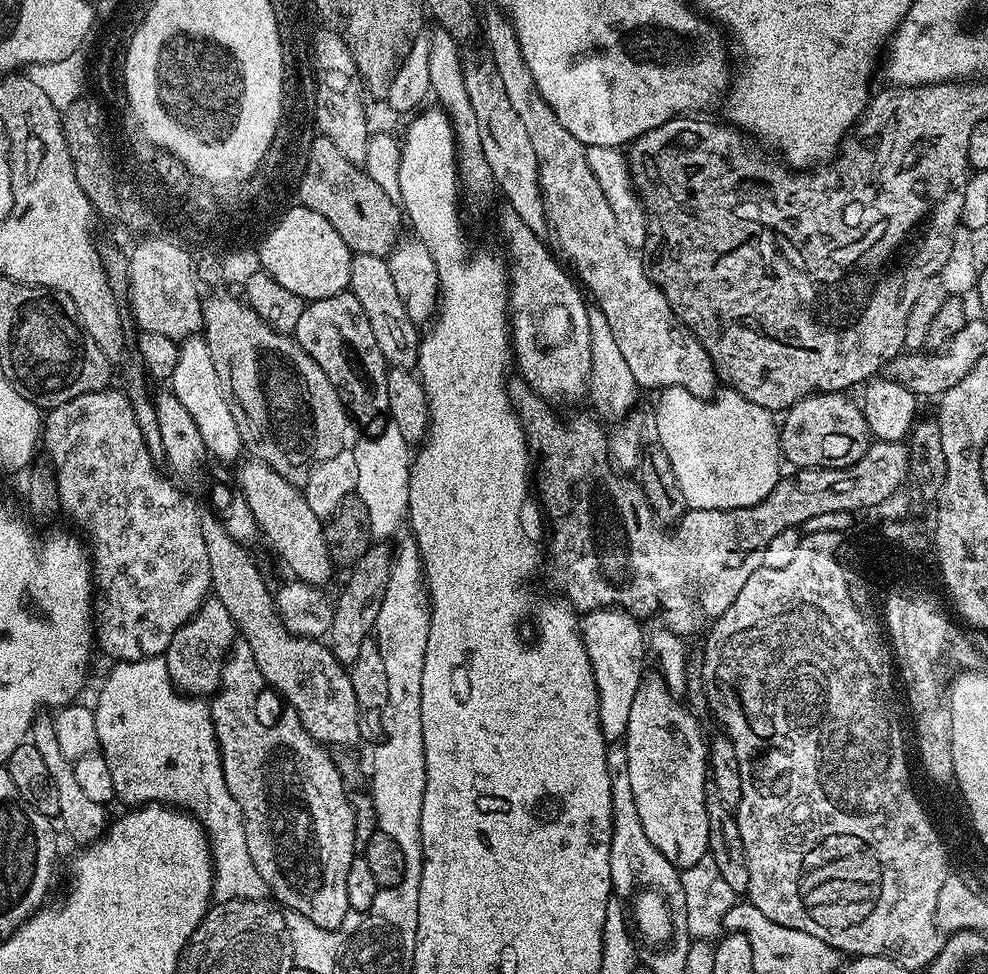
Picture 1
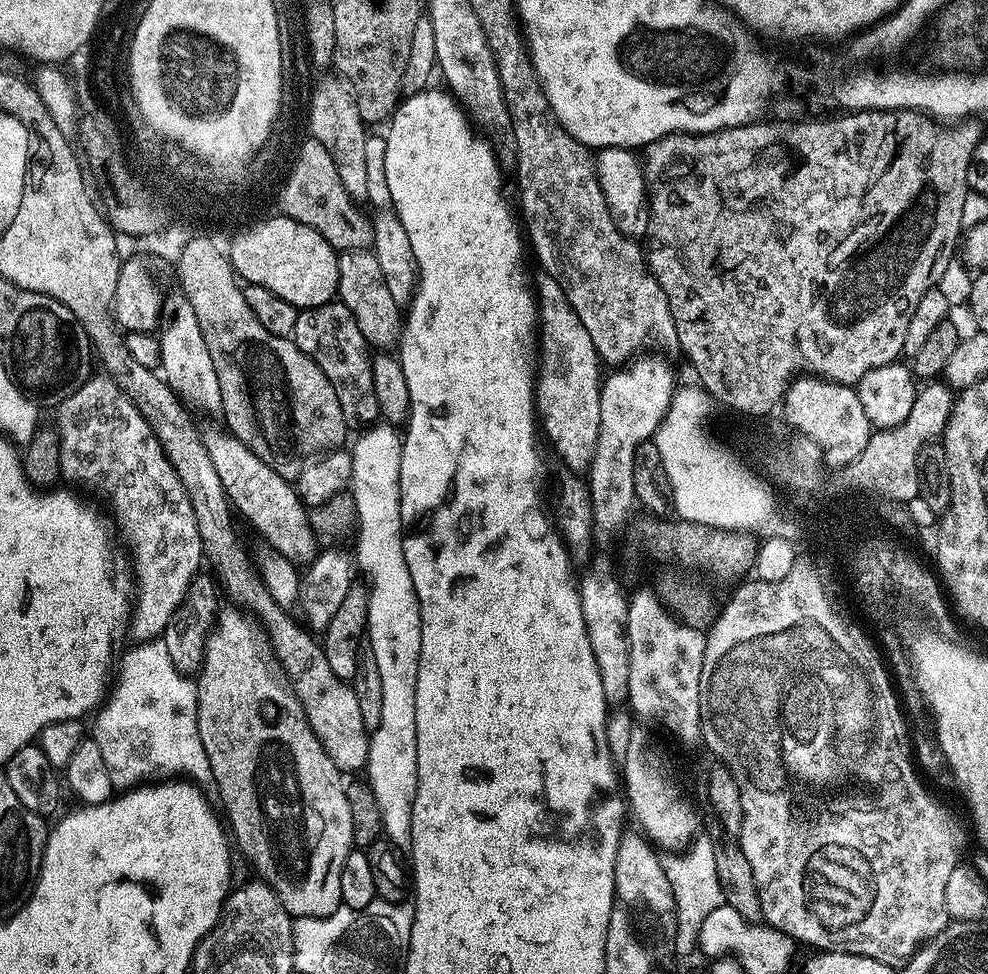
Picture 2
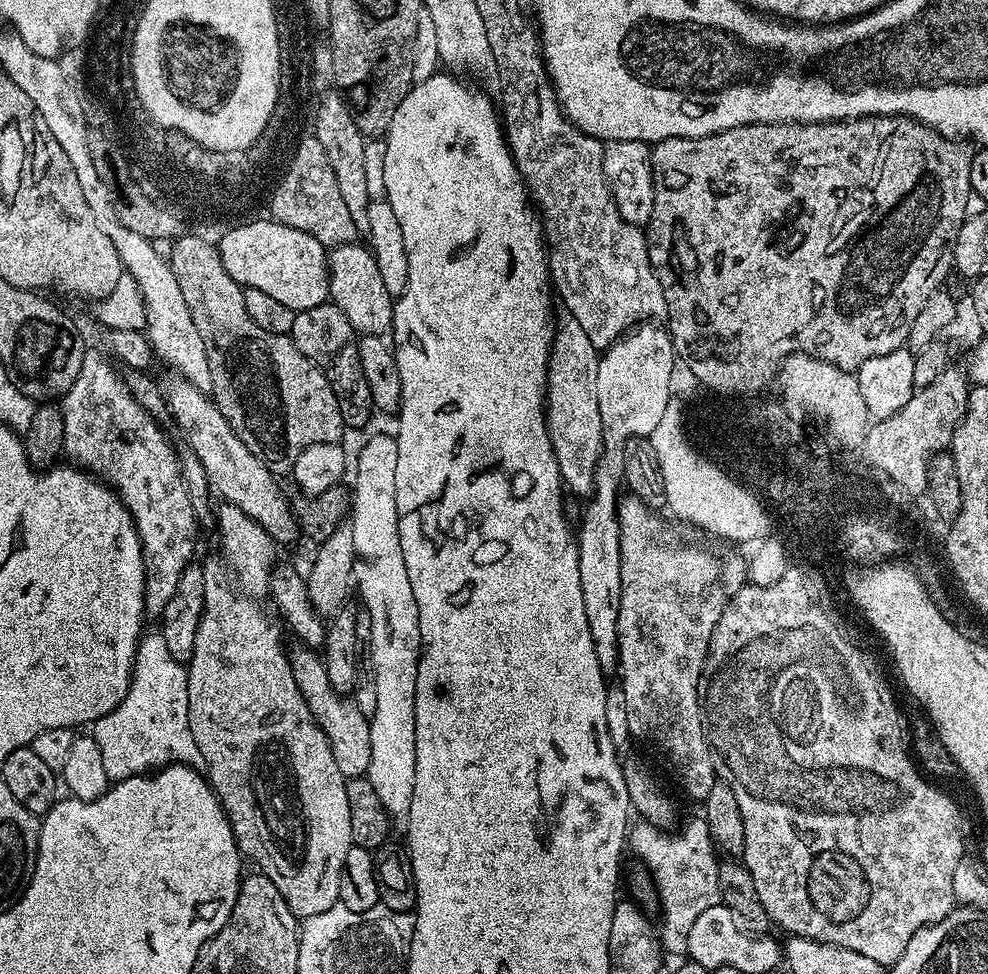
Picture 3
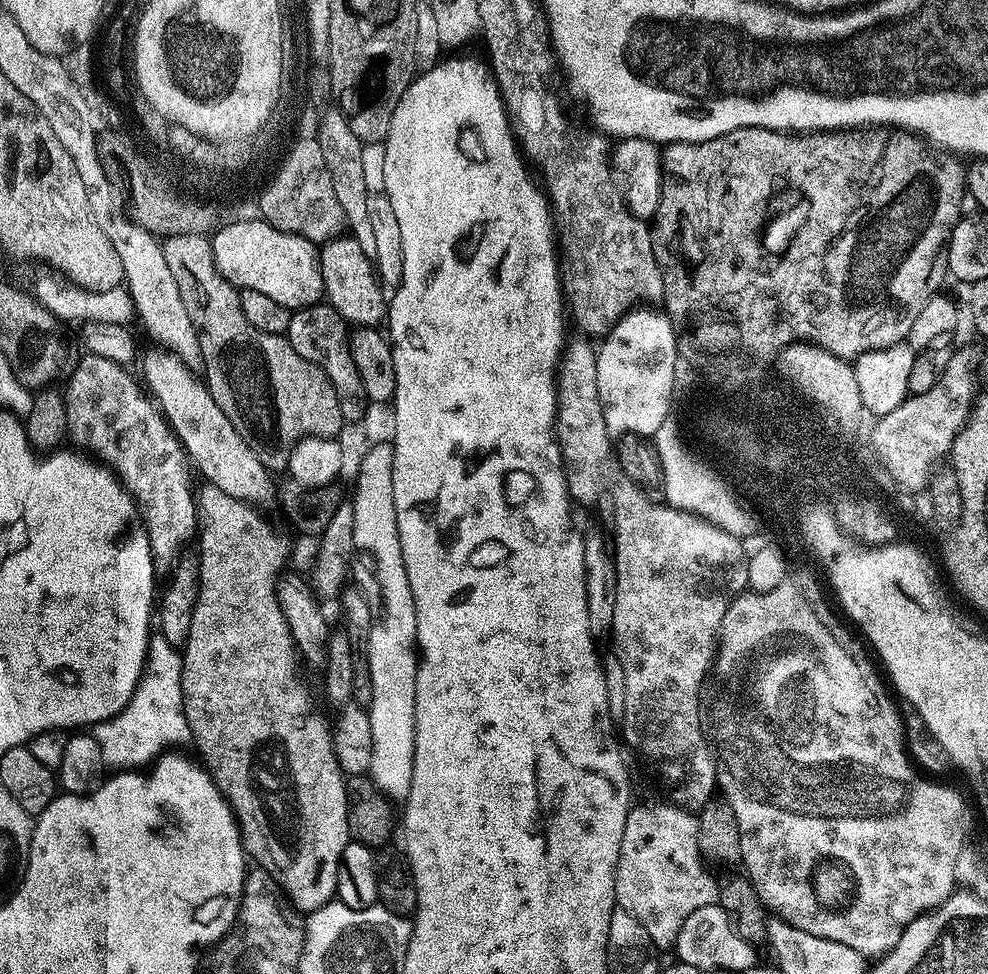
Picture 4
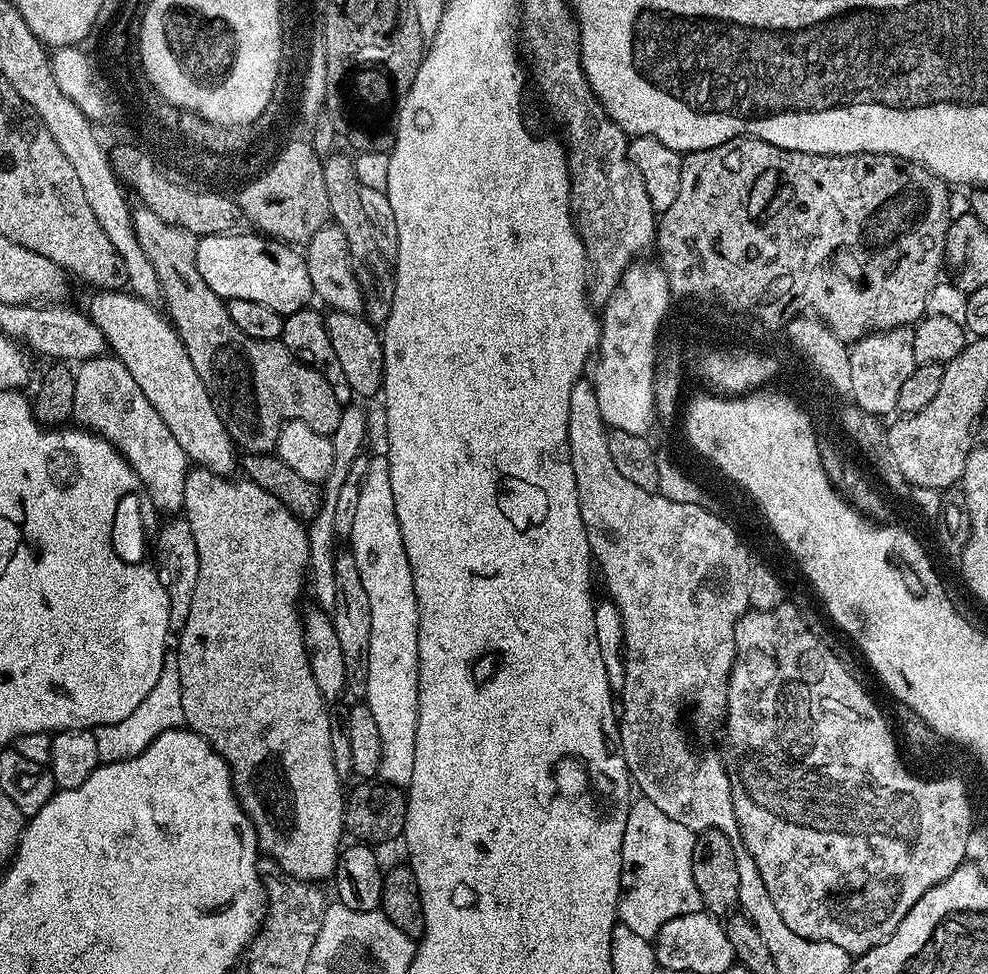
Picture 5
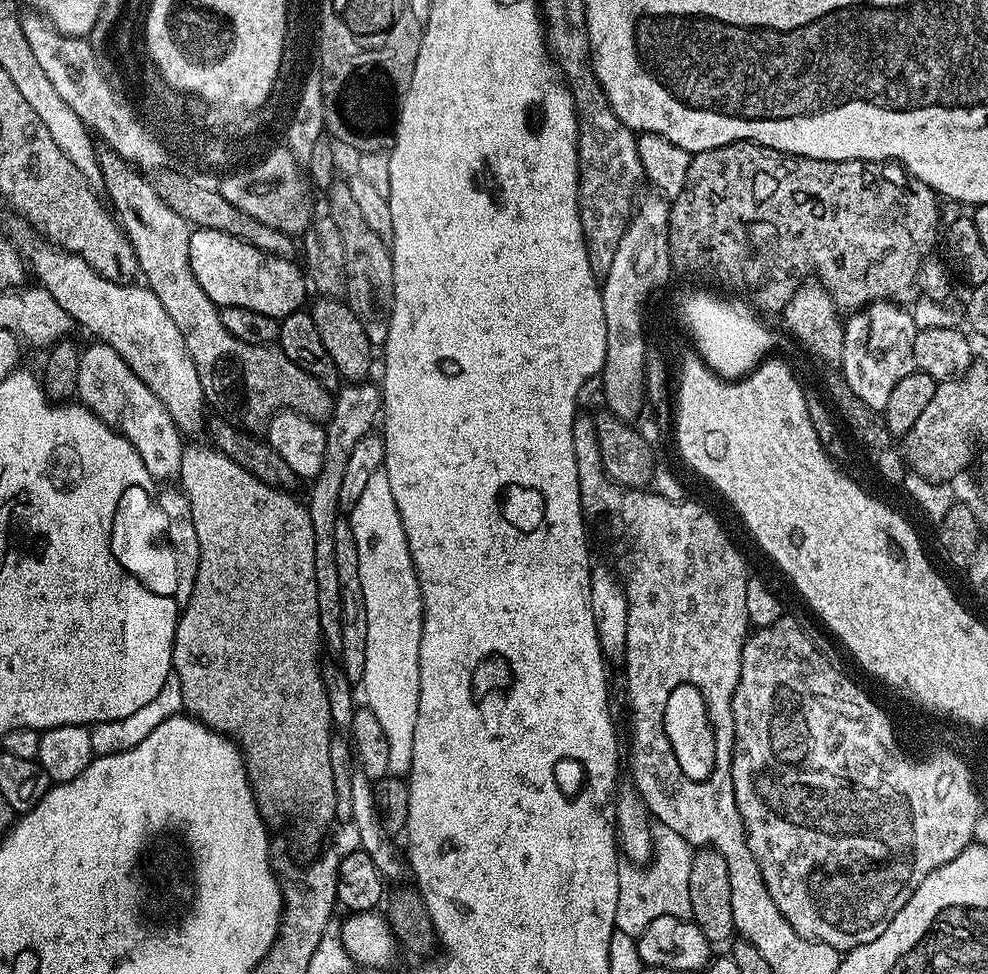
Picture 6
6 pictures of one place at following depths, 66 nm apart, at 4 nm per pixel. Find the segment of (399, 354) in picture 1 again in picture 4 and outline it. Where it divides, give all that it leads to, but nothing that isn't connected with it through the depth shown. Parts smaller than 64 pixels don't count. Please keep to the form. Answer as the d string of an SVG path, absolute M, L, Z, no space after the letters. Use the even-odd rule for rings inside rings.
M341 234L325 243L318 252L320 274L327 303L352 326L376 326L386 316L386 296L374 273L373 263L351 235Z

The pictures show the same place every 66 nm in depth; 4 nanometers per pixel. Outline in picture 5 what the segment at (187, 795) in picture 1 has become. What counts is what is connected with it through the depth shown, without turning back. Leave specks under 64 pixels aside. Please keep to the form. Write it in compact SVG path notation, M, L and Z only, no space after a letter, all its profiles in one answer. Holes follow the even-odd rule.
M169 654L164 658L162 674L158 682L154 682L154 690L142 698L142 702L134 710L134 714L129 714L127 718L122 718L122 722L113 724L100 724L96 727L96 741L98 742L98 754L105 764L113 764L119 760L129 760L131 756L137 756L142 750L154 742L164 732L171 728L178 728L184 724L182 714L182 690L180 689L180 679L178 678L178 666L175 655Z

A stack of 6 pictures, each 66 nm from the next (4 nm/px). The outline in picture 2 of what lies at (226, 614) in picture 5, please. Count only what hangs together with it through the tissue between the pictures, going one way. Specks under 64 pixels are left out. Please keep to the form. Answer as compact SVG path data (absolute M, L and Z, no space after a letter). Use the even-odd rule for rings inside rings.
M217 623L204 648L204 665L196 680L196 717L210 762L211 783L216 784L228 810L235 847L237 844L245 858L252 860L260 871L259 879L274 889L289 916L326 918L342 907L342 866L354 848L354 821L344 793L346 780L330 762L330 754L314 734L298 698L274 671L269 649L262 643L257 625L252 624Z

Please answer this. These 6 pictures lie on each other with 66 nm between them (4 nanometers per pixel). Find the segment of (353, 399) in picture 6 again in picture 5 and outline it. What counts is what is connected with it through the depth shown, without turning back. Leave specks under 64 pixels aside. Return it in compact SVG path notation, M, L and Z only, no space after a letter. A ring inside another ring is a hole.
M348 406L341 411L338 418L338 428L331 434L334 448L334 466L330 466L330 474L322 482L324 501L313 520L307 521L308 529L308 567L307 575L310 577L310 592L316 599L315 607L327 614L336 610L336 583L334 582L334 566L338 551L338 537L334 530L334 505L338 502L338 493L346 482L346 474L350 474L350 466L354 458L358 458L364 451L364 435L368 432L368 416L360 408Z

